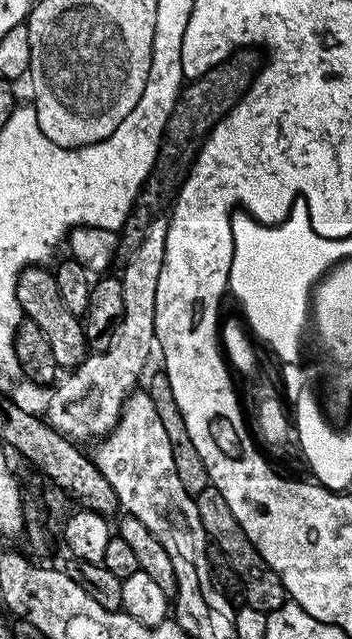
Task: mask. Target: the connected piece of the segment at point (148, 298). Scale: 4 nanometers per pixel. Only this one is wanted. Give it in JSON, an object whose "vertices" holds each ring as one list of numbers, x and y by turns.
{"vertices":[[165,214,151,218,140,245,129,252,130,260,120,272,124,313,116,333,112,333,112,341,104,350,87,354,86,360,73,368,67,374,70,376,62,384,59,382,46,399,46,422,71,441,77,440,77,435,105,436,117,423,130,392,139,386,138,378,150,359,150,350,153,352,156,347,156,285,160,285,160,269,164,269,169,228,170,221]]}

